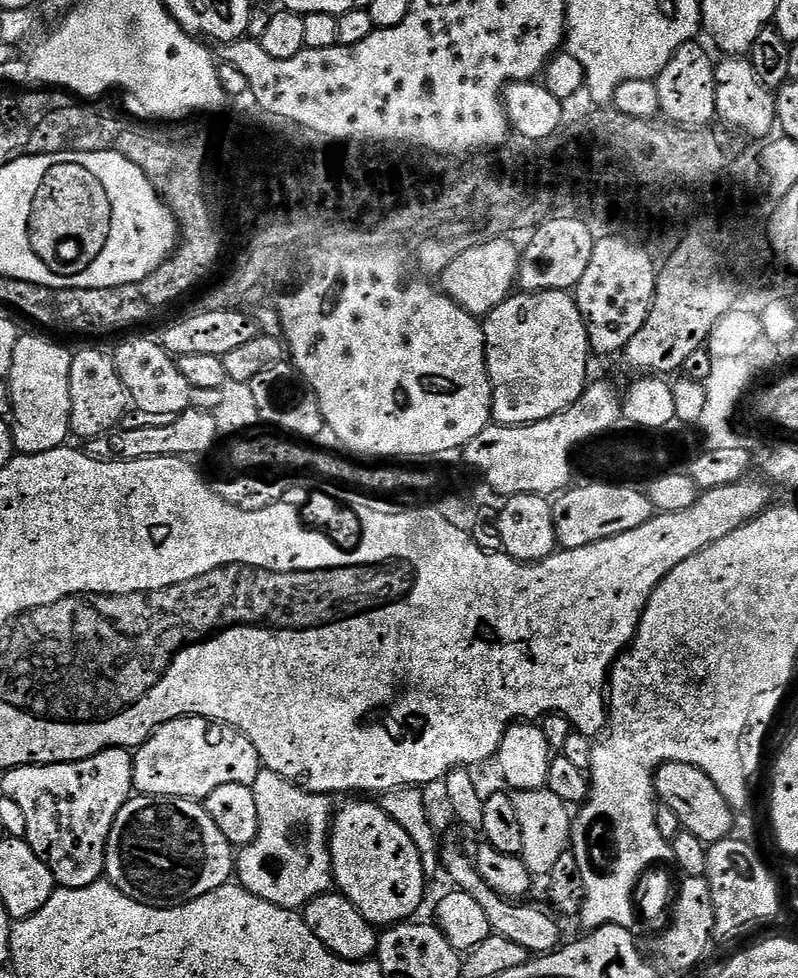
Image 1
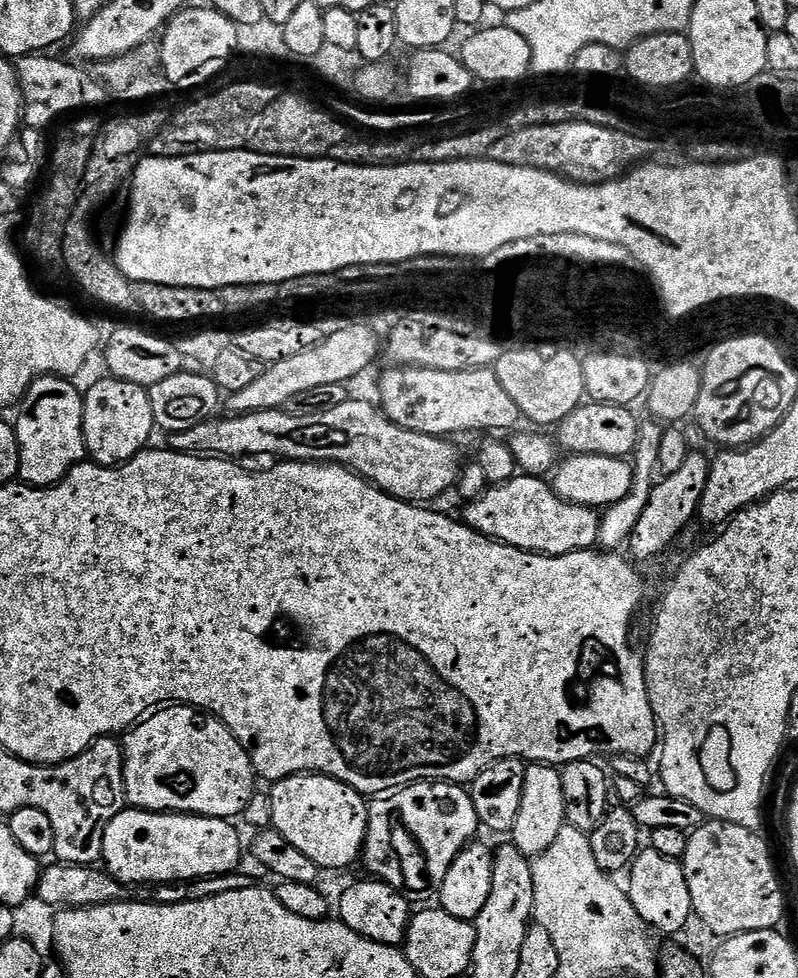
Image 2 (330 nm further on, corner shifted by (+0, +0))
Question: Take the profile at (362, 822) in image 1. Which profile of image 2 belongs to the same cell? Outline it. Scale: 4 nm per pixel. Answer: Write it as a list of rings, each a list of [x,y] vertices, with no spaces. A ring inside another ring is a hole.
[[[301,774],[288,776],[284,780],[275,781],[271,785],[270,799],[272,802],[271,827],[290,842],[310,862],[314,862],[317,868],[348,868],[352,863],[361,859],[364,850],[364,839],[368,833],[368,805],[361,792],[354,790],[349,784],[344,784],[333,776],[321,776],[319,774]]]

